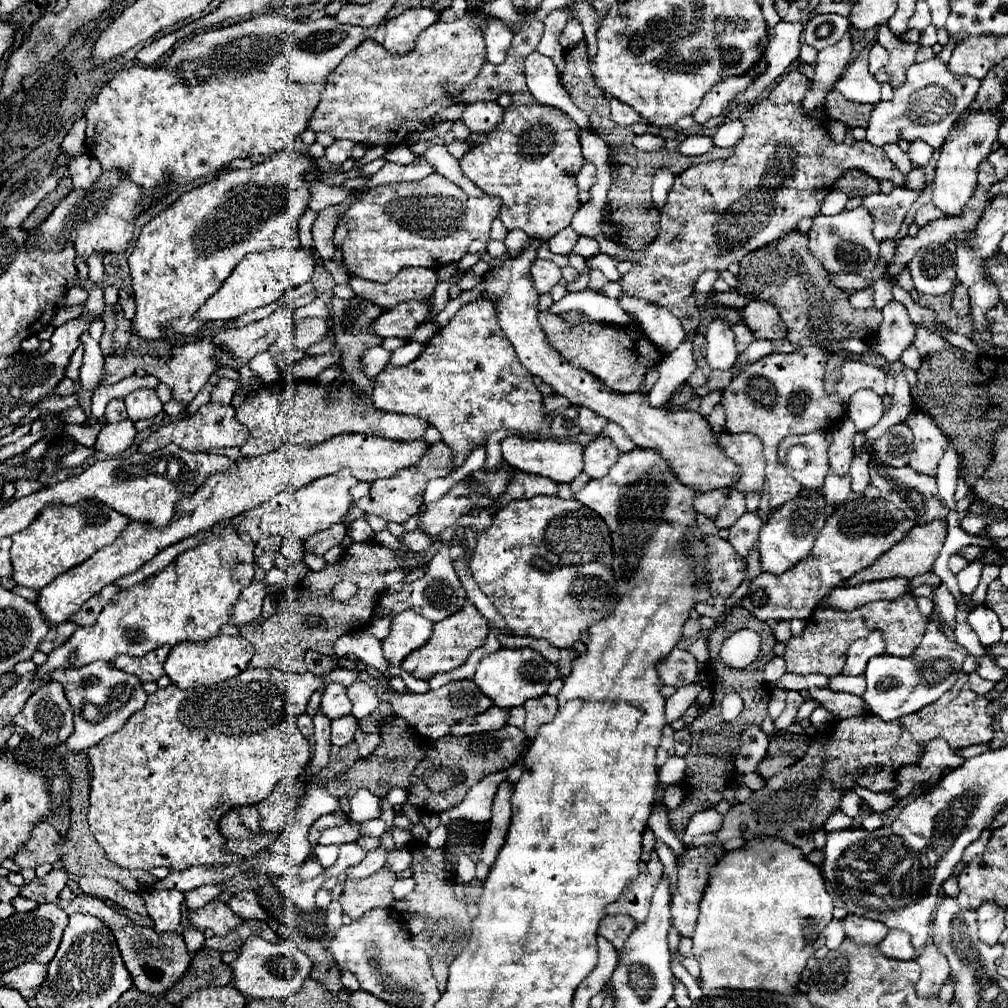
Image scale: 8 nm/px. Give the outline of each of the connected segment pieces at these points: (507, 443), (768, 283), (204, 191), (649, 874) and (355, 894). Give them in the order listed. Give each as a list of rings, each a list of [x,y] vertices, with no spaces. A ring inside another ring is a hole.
[[[507,436],[501,442],[503,460],[513,466],[515,470],[537,474],[551,478],[555,482],[571,482],[575,476],[583,472],[583,446],[569,440],[541,440],[541,438],[521,438],[521,436]]]
[[[789,232],[781,240],[767,244],[765,248],[759,248],[755,252],[749,252],[739,262],[735,290],[747,300],[771,302],[779,310],[781,320],[787,324],[787,340],[793,346],[799,346],[799,342],[805,338],[815,340],[823,348],[827,348],[831,342],[843,342],[851,338],[859,338],[865,342],[871,340],[879,328],[877,308],[855,310],[847,300],[847,292],[837,288],[829,280],[829,274],[825,272],[821,262],[809,252],[807,242],[809,240],[805,234]],[[813,316],[821,316],[825,324],[821,328],[813,328]]]
[[[281,150],[261,164],[249,170],[229,170],[211,182],[181,194],[171,206],[161,210],[153,220],[149,220],[137,238],[135,250],[129,256],[133,300],[137,306],[133,334],[151,342],[165,334],[195,334],[205,320],[197,320],[197,308],[205,304],[231,274],[237,262],[241,262],[251,252],[263,252],[273,246],[295,250],[299,248],[299,218],[307,210],[309,190],[305,174],[313,170],[313,162],[307,154],[297,150]]]
[[[653,854],[651,860],[647,862],[647,872],[639,874],[631,882],[631,886],[621,894],[621,898],[607,906],[607,914],[627,914],[633,916],[637,922],[643,922],[649,914],[649,900],[661,876],[663,876],[663,864],[657,858],[657,854]]]
[[[379,872],[377,876],[365,880],[365,886],[343,886],[343,894],[339,898],[343,914],[357,920],[371,908],[391,908],[395,900],[391,886],[395,880],[395,874]]]

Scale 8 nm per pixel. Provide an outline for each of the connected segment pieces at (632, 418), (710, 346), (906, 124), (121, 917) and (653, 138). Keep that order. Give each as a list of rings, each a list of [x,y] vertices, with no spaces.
[[[533,240],[525,252],[517,258],[509,258],[505,264],[499,268],[493,268],[487,278],[485,278],[485,290],[483,296],[491,298],[497,302],[497,314],[499,314],[499,324],[511,344],[515,346],[515,352],[521,360],[521,364],[533,374],[543,378],[543,382],[551,384],[553,390],[561,396],[565,396],[571,404],[581,404],[597,412],[599,416],[617,422],[629,438],[635,442],[637,448],[645,450],[655,450],[661,454],[663,460],[667,460],[667,466],[673,474],[679,476],[679,480],[693,488],[693,490],[713,490],[713,488],[729,488],[737,482],[739,478],[739,468],[723,456],[719,446],[711,440],[711,428],[707,420],[693,410],[681,410],[681,412],[669,412],[661,408],[651,408],[647,404],[647,392],[651,386],[657,382],[659,372],[657,368],[651,368],[645,376],[643,392],[633,392],[633,394],[617,394],[609,390],[599,378],[593,374],[573,368],[559,356],[559,352],[547,342],[545,334],[541,332],[541,326],[537,322],[537,292],[533,288],[533,282],[529,280],[529,268],[533,264],[537,248],[537,240]]]
[[[713,320],[705,338],[707,338],[705,358],[707,358],[709,370],[713,370],[713,372],[729,370],[737,358],[735,336],[731,332],[731,326],[723,320]]]
[[[931,58],[921,64],[913,64],[907,70],[907,80],[895,88],[891,102],[875,104],[871,112],[871,122],[867,126],[867,142],[873,146],[897,144],[899,140],[923,140],[933,148],[941,148],[957,116],[973,102],[981,80],[965,74],[951,74],[945,62]]]
[[[75,896],[71,900],[57,900],[57,906],[63,908],[69,916],[75,912],[81,914],[91,914],[97,916],[101,922],[107,924],[107,928],[113,932],[115,940],[117,940],[117,948],[121,950],[125,968],[131,974],[131,980],[135,984],[137,990],[147,992],[147,994],[163,994],[167,992],[179,978],[183,978],[191,954],[185,948],[183,938],[177,932],[169,932],[169,936],[157,936],[157,932],[153,928],[147,926],[139,926],[133,920],[129,920],[125,914],[119,914],[115,908],[111,908],[107,902],[93,898],[93,896]]]
[[[641,134],[635,138],[635,146],[641,150],[663,150],[667,144],[667,138],[659,134]]]

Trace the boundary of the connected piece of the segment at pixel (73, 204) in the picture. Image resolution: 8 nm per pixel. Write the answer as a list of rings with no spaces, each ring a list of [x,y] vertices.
[[[103,172],[97,188],[91,188],[89,192],[73,190],[69,196],[65,196],[65,200],[61,200],[51,216],[39,226],[29,244],[39,244],[47,250],[61,250],[65,242],[73,242],[77,254],[83,258],[89,258],[93,250],[99,250],[103,254],[123,252],[133,236],[135,206],[139,196],[141,188],[135,186],[127,176],[121,176],[117,172]]]

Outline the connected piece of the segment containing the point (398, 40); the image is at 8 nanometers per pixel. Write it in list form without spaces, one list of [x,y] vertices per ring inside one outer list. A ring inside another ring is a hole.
[[[411,8],[397,18],[389,18],[385,24],[383,46],[393,54],[405,54],[413,50],[419,32],[435,24],[437,18],[439,14],[429,8]]]

